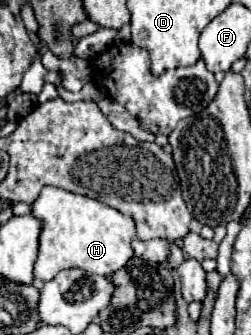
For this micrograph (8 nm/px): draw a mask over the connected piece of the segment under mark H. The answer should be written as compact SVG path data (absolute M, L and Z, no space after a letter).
M46 186L40 198L32 204L32 214L44 222L38 260L34 264L34 278L42 282L52 280L60 270L66 268L82 268L92 274L112 276L134 256L130 246L130 242L136 238L134 218L94 198L56 186Z

